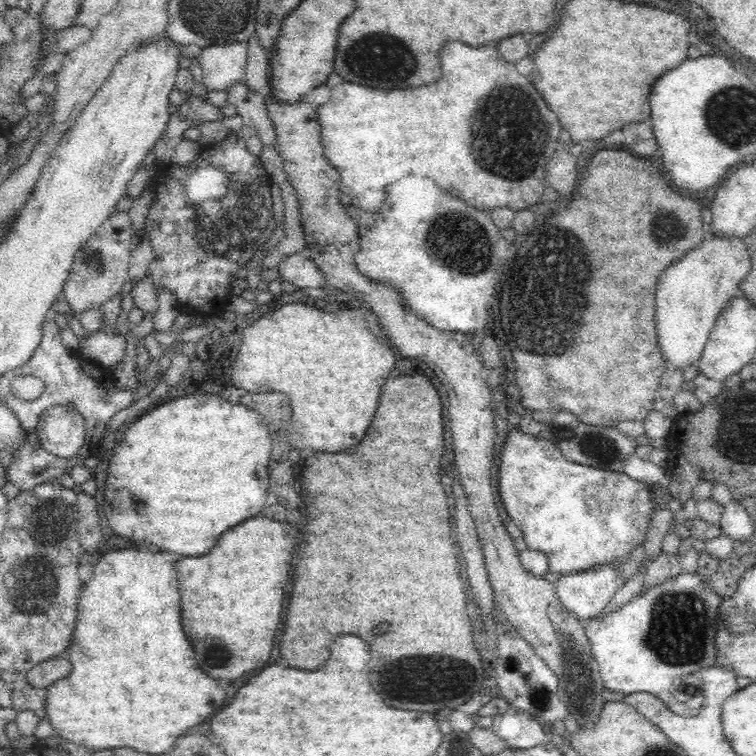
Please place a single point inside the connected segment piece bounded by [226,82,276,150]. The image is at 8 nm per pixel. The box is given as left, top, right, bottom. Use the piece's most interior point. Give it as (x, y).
(250, 106)

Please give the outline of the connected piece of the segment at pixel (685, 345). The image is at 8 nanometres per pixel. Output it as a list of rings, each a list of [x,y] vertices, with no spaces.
[[[713,230],[699,243],[664,270],[656,290],[656,322],[664,358],[680,368],[696,364],[723,306],[733,298],[744,297],[740,283],[750,274],[754,262],[743,236]]]

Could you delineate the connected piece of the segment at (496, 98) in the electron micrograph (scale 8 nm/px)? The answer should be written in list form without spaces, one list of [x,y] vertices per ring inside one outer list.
[[[448,42],[442,48],[442,64],[444,64],[444,78],[436,84],[418,86],[418,88],[380,90],[380,88],[368,88],[368,86],[360,86],[360,84],[352,84],[352,82],[343,80],[332,86],[330,100],[316,108],[322,126],[324,154],[340,176],[340,192],[350,196],[352,205],[357,208],[359,214],[364,218],[368,218],[382,206],[388,184],[392,184],[394,180],[398,180],[400,176],[406,176],[406,174],[428,176],[436,186],[448,190],[450,194],[454,194],[454,196],[466,200],[468,204],[472,204],[480,210],[486,210],[486,212],[490,212],[492,208],[506,208],[506,206],[512,208],[512,210],[522,210],[527,209],[530,204],[540,202],[540,196],[542,196],[545,188],[544,178],[546,174],[544,174],[544,166],[550,160],[550,156],[554,154],[556,142],[558,142],[558,136],[560,136],[560,130],[562,130],[556,114],[548,108],[544,98],[536,92],[534,84],[526,76],[522,76],[514,64],[506,62],[504,56],[492,46],[472,48],[472,46],[462,44],[462,42]]]

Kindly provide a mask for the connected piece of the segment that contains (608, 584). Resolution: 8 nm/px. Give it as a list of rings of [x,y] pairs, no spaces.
[[[613,568],[560,576],[554,586],[562,605],[583,623],[598,617],[621,588],[618,570]]]

